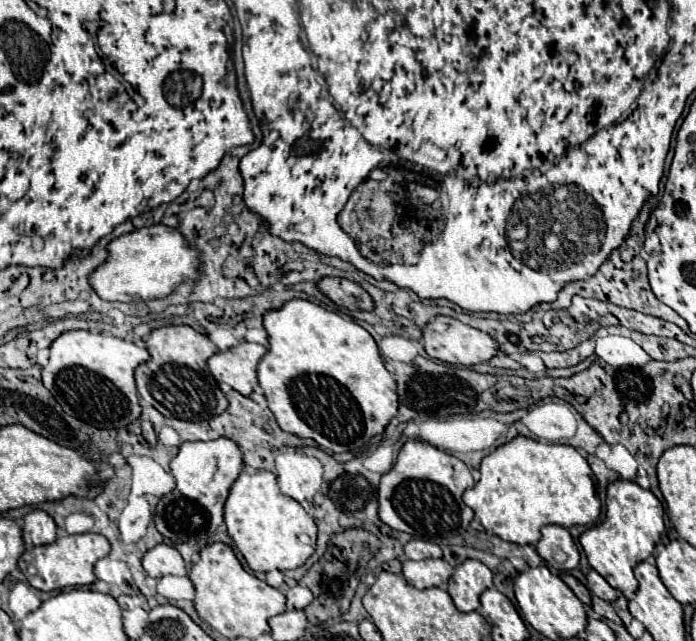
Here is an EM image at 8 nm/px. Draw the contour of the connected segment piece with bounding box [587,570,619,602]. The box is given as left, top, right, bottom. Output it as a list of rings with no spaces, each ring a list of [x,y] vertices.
[[[589,570],[587,582],[589,582],[587,588],[589,588],[595,596],[599,596],[601,600],[607,600],[607,602],[615,602],[615,600],[617,600],[619,592],[617,592],[613,586],[609,586],[609,582],[607,582],[603,576],[599,576],[595,570]]]

